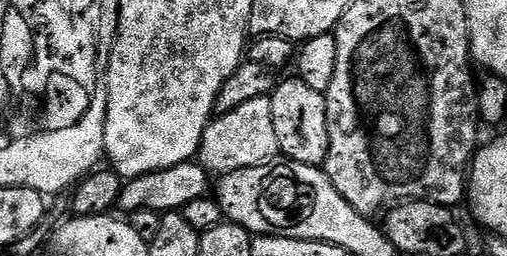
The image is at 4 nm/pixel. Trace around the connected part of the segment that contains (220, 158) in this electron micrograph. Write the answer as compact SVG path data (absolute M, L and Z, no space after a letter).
M270 97L249 99L237 111L220 113L208 125L199 144L197 160L208 173L222 175L249 167L266 165L280 156L277 134L273 132L273 111Z

